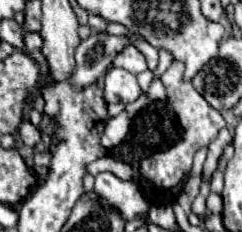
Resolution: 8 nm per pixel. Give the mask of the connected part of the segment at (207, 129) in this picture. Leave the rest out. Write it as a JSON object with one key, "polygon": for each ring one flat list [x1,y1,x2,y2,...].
{"polygon":[[173,61,173,65,163,73,161,83,165,85,167,97,171,101,171,109,177,115,179,127,181,127,181,139,169,147,167,151,157,151,151,155,151,163,141,163,139,171,145,179,153,181,157,187,163,189,173,189,175,185,181,183,181,179,191,171,191,163,193,163,193,155,197,149,207,147,219,133,219,129,225,127,225,119,221,117,221,113,217,109,213,109,199,93,197,89,193,89,191,81,183,79,183,65]]}

